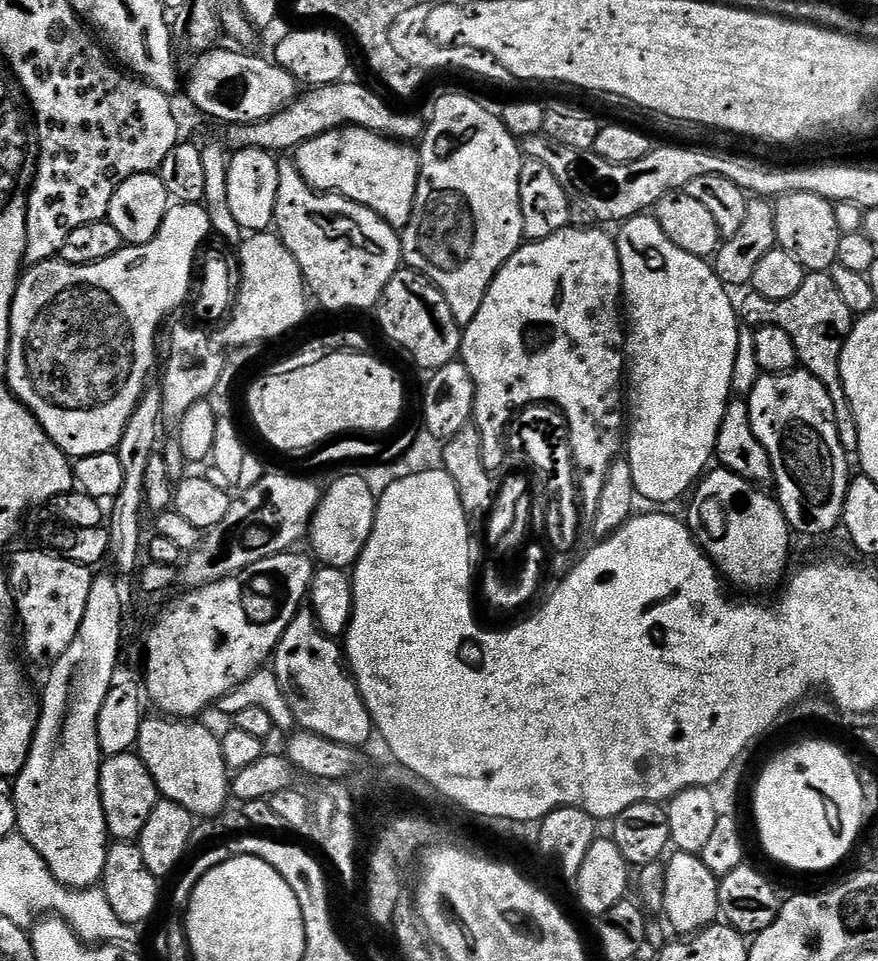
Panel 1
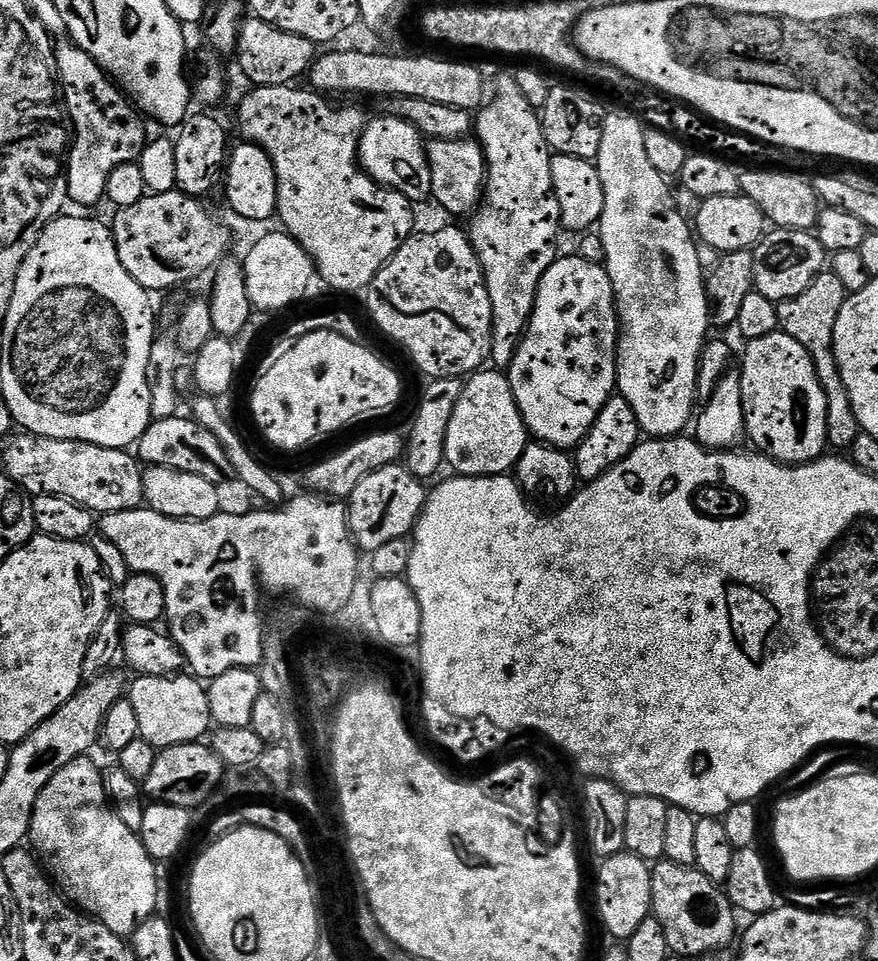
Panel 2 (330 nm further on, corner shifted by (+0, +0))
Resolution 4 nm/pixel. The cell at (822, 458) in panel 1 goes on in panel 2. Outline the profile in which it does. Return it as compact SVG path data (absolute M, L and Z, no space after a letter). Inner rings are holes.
M778 331L770 334L766 338L758 338L757 340L747 341L748 349L744 352L744 365L738 368L740 377L742 378L742 406L744 407L744 421L746 422L746 436L749 441L753 440L755 447L760 450L766 450L767 455L779 464L808 464L811 460L818 460L825 455L828 448L828 407L826 406L826 394L820 385L818 374L814 370L814 362L810 358L810 354L806 354L806 350L802 346L798 346L798 342L794 342L794 338L790 338L786 333Z

